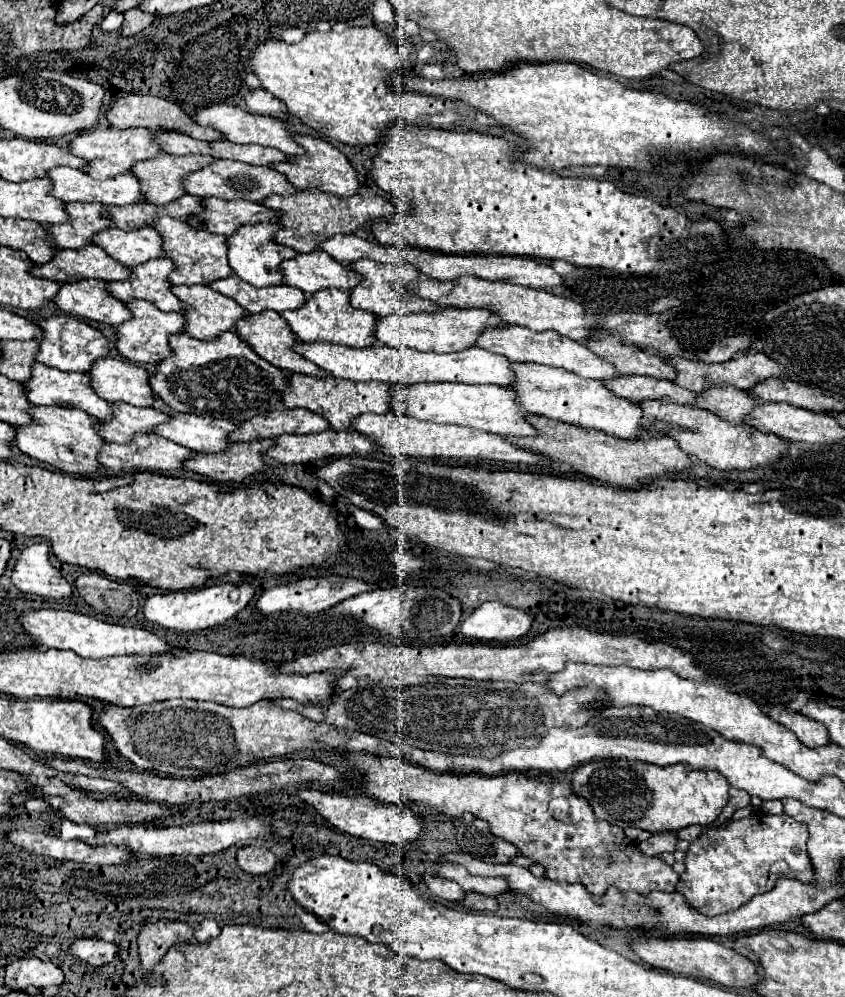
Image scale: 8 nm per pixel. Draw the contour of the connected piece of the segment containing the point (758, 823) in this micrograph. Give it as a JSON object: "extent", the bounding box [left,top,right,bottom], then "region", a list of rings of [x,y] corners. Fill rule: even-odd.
{"extent":[677,812,813,916],"region":[[[759,812],[743,820],[729,820],[725,826],[711,828],[691,842],[685,858],[687,870],[679,878],[677,892],[689,900],[693,910],[705,916],[717,916],[737,910],[753,896],[771,890],[781,876],[809,882],[813,878],[813,866],[807,854],[807,838],[805,824],[785,814],[769,816]],[[769,864],[787,864],[789,872],[771,874]]]}

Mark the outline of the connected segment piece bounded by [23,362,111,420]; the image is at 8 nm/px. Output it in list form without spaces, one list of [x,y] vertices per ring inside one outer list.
[[[41,362],[31,366],[31,376],[29,380],[23,382],[25,386],[25,396],[31,404],[35,406],[71,406],[83,412],[89,412],[89,416],[95,416],[99,420],[107,420],[109,418],[109,408],[111,404],[105,400],[99,400],[97,394],[89,388],[89,376],[87,374],[79,374],[79,372],[63,372],[57,368],[49,368]]]

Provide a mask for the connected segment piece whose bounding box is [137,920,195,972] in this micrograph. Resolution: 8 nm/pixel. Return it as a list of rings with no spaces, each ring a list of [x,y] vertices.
[[[157,920],[141,926],[137,944],[139,944],[139,960],[147,972],[161,960],[161,956],[179,942],[195,942],[193,928],[179,920]]]

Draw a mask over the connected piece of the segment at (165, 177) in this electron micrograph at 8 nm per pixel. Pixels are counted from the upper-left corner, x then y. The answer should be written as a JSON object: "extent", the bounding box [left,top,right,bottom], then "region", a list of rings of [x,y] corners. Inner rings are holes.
{"extent":[131,154,213,200],"region":[[[157,154],[149,160],[133,164],[131,174],[141,184],[143,200],[177,200],[185,194],[181,188],[181,176],[203,168],[213,158],[209,156],[165,156]]]}

